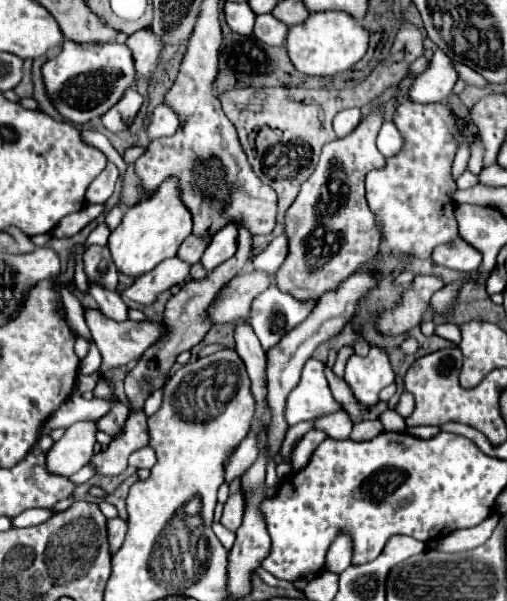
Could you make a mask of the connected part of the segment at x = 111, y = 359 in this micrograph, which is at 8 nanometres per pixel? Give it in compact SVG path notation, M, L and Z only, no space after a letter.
M85 310L85 320L87 320L87 326L89 326L89 330L93 334L93 340L95 340L99 352L101 352L103 362L101 362L101 366L99 366L97 372L93 372L89 376L79 376L77 378L75 392L79 392L79 394L91 392L97 386L99 378L107 370L113 370L113 368L119 368L123 364L129 364L131 360L137 360L165 332L165 326L161 326L157 322L133 322L133 320L127 320L127 322L111 322L111 318L107 318L99 310Z

